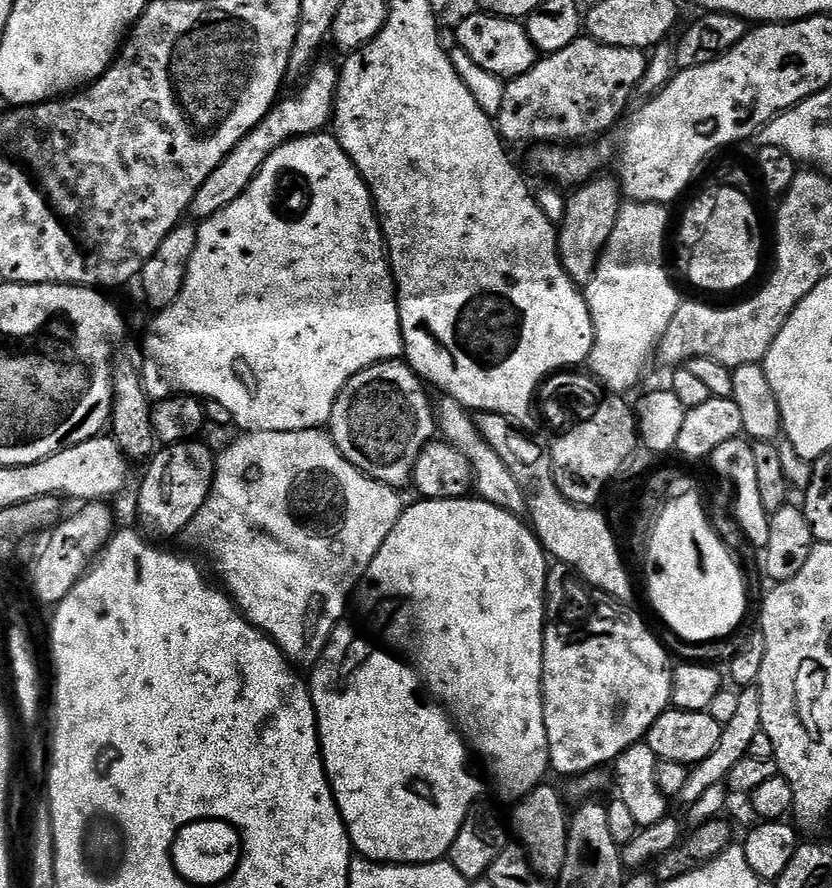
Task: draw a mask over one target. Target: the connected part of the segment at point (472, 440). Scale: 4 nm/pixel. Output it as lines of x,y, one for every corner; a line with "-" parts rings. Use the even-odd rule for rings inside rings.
444,398
441,401
441,404
439,401
434,408
439,435
452,447
459,450
470,462
475,495
502,510
523,517
526,505
522,486
518,486
518,482
514,482
514,474
510,474
510,470
506,470
506,462
502,462
502,458
498,458
498,454
494,454
492,447
482,438
482,434
476,428
473,413
456,400

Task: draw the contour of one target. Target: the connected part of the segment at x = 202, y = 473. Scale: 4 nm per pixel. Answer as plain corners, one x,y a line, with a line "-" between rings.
199,439
181,440
179,444
161,447
152,457
147,465
148,473
140,484
136,512
140,515
139,527
153,541
168,542
164,540
178,535
179,532
181,535
194,514
202,510
206,498
212,493
212,483
216,477
216,458
217,453
210,451

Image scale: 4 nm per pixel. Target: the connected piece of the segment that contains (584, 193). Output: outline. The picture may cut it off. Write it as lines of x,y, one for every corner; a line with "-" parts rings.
597,174
591,180
579,185
573,196
567,197
564,218
558,224
560,261
566,274
578,286
586,286
598,266
606,242
618,222
622,207
622,189
615,175

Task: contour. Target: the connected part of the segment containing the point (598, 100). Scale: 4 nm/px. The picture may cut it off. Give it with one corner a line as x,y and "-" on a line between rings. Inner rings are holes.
591,38
570,42
566,50
537,59
526,74
505,83
498,117
501,137
509,145
524,144
527,140
591,141
596,138
592,136
610,131
616,119
629,111
628,99
639,89
647,65
648,56
638,48
608,46

